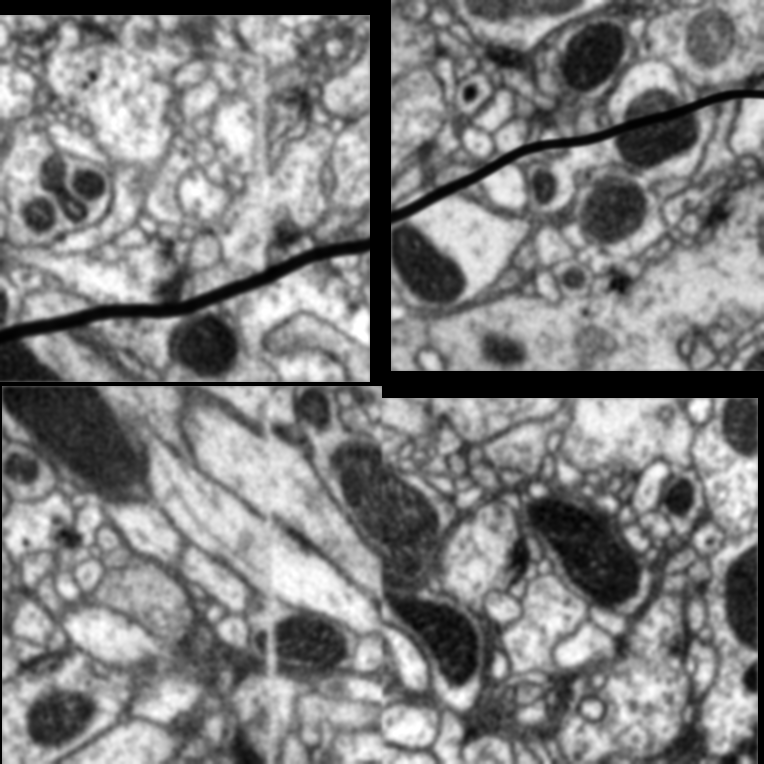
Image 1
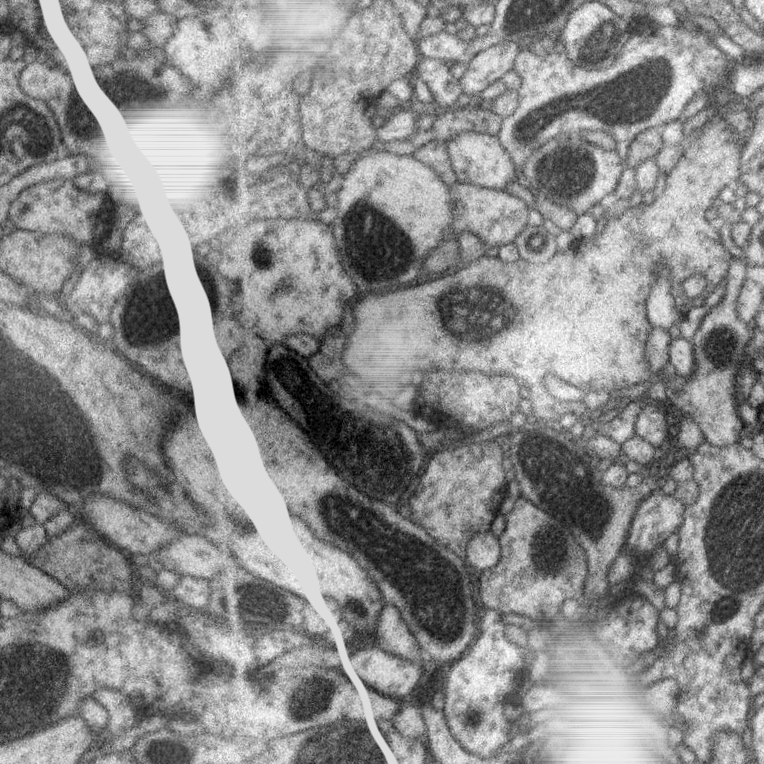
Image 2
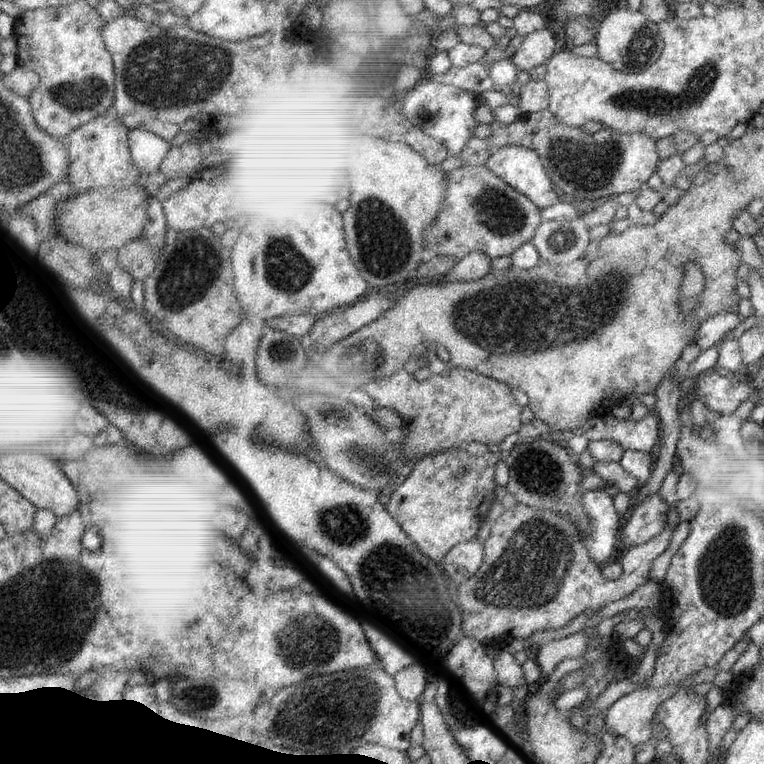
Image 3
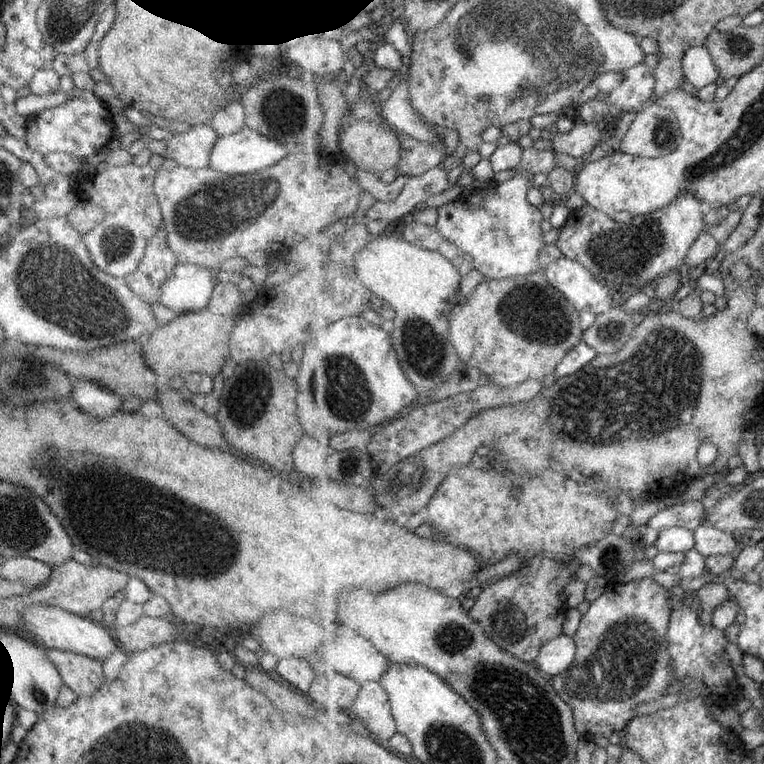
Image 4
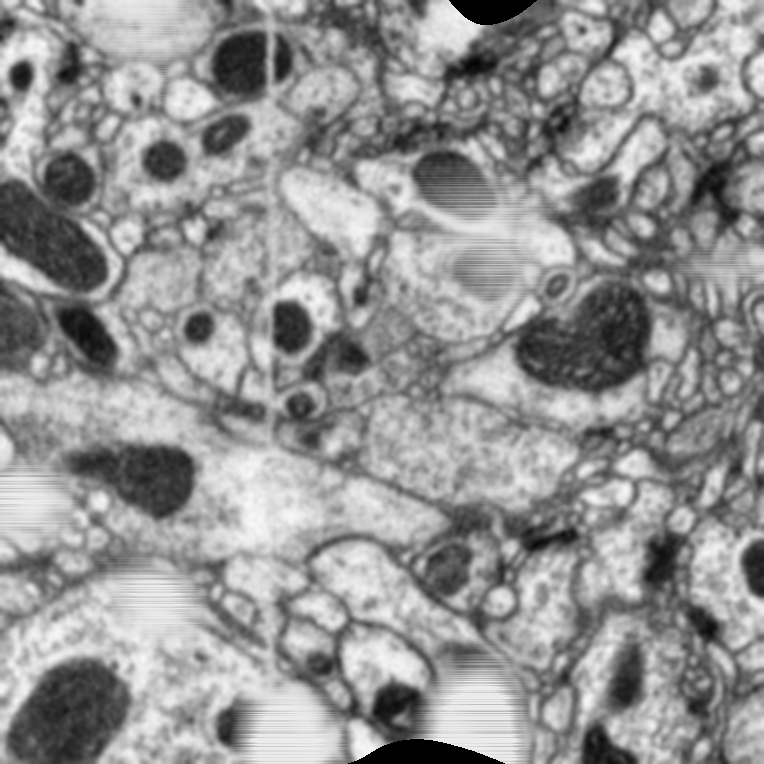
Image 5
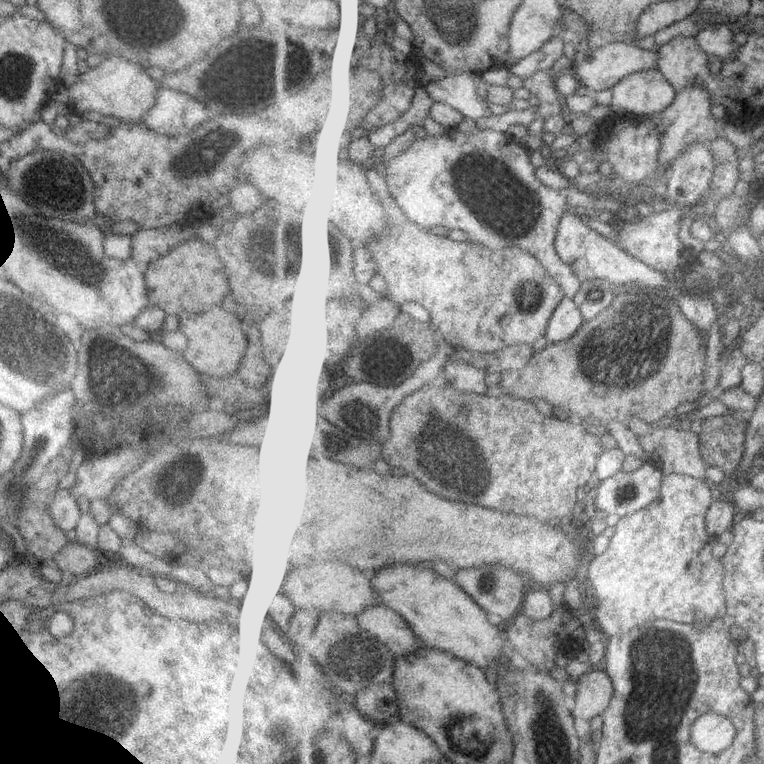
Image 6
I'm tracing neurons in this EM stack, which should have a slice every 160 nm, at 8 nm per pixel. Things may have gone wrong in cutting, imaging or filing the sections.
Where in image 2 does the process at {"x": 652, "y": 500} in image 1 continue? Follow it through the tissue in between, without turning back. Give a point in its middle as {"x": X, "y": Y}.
{"x": 622, "y": 429}

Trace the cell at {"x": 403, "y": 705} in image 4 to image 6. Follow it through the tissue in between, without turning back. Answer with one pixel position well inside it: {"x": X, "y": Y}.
{"x": 456, "y": 702}

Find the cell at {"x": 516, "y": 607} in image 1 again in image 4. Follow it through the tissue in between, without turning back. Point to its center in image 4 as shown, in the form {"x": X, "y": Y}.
{"x": 555, "y": 657}

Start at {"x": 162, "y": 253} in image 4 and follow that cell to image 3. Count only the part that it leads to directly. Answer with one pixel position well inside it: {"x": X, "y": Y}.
{"x": 98, "y": 154}

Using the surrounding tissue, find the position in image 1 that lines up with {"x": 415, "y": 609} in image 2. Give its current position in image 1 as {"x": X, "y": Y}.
{"x": 429, "y": 669}

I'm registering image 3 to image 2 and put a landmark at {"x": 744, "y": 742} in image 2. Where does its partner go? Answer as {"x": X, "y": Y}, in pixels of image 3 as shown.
{"x": 724, "y": 763}

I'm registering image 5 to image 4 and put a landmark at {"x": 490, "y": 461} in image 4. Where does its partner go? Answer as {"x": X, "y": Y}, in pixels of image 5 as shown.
{"x": 438, "y": 409}

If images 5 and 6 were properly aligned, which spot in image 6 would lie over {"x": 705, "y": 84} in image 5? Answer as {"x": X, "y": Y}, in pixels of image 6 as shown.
{"x": 748, "y": 85}

